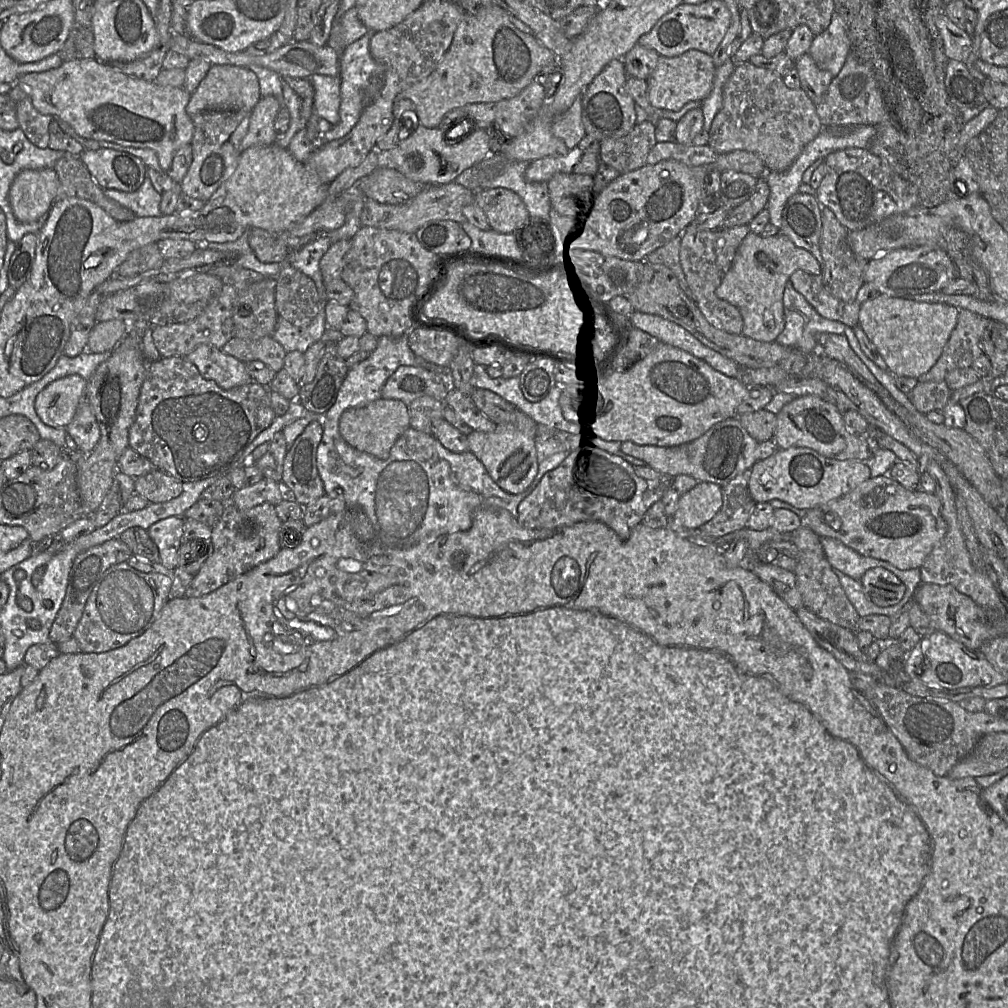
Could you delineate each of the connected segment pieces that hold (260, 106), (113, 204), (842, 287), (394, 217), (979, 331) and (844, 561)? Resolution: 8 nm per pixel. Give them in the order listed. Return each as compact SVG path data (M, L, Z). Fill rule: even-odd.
M274 96L261 97L251 112L248 133L241 143L242 151L253 146L268 146L276 142L275 121L282 107L282 102Z
M65 154L55 163L53 169L59 179L55 202L77 197L93 202L118 221L131 221L136 218L133 211L105 195L80 156Z
M825 206L821 210L822 232L820 237L820 251L824 261L822 284L832 296L843 302L853 302L859 288L864 283L864 273L869 260L857 256L847 242L848 230L836 219L834 213Z
M455 182L445 185L425 186L415 197L402 204L383 204L365 199L360 215L360 223L361 226L415 234L423 224L431 220L451 220L459 224L463 223L466 221L463 208L473 202L474 192Z
M959 309L957 323L945 344L942 354L935 365L925 374L917 378L918 382L943 381L949 372L957 368L971 367L972 362L984 351L981 338L988 327L999 324L996 321L976 314L967 309Z
M822 537L820 542L831 566L855 580L860 581L871 568L883 567L888 570L886 561L863 556L834 538Z

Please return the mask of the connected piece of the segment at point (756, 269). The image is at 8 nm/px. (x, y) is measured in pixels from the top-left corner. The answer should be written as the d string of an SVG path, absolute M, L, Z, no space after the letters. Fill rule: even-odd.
M749 232L736 250L732 265L716 295L739 309L743 319L742 334L761 342L774 342L785 327L783 292L790 276L796 270L812 275L821 273L820 265L807 250L797 247L779 232L763 238Z

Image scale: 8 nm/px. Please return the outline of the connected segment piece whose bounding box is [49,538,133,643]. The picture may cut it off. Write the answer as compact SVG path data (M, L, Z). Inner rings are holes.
M114 538L91 547L76 556L69 573L65 597L49 631L51 642L60 643L72 637L86 601L101 575L111 566L127 561L132 555L133 552L123 541Z

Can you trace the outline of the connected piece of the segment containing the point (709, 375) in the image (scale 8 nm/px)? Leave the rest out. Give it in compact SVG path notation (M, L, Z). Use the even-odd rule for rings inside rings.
M662 342L625 370L612 371L593 379L576 379L574 383L561 387L559 405L562 415L580 433L602 440L658 447L689 443L715 424L738 418L736 409L748 392L748 386L740 379L728 377L688 352Z

